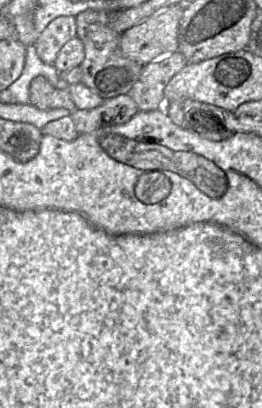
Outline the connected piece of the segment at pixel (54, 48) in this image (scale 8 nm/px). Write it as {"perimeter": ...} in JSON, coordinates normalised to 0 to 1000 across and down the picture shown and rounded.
{"perimeter":[[[229,39],[206,47],[130,108],[145,140],[176,157],[202,157],[237,115],[290,88],[290,42]]]}

